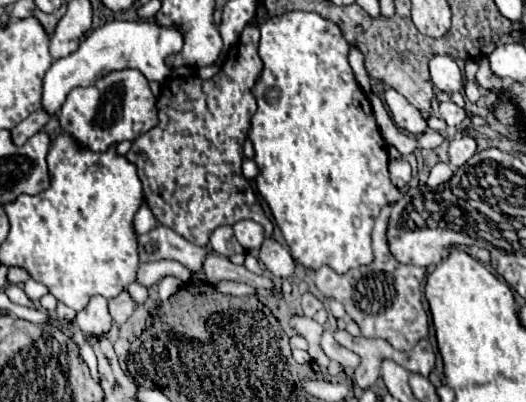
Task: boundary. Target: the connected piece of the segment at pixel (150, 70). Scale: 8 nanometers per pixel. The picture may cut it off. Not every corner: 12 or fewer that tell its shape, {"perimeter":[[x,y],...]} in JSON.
{"perimeter":[[154,20],[96,28],[44,76],[54,116],[68,92],[136,68],[160,84],[182,50],[176,26]]}

